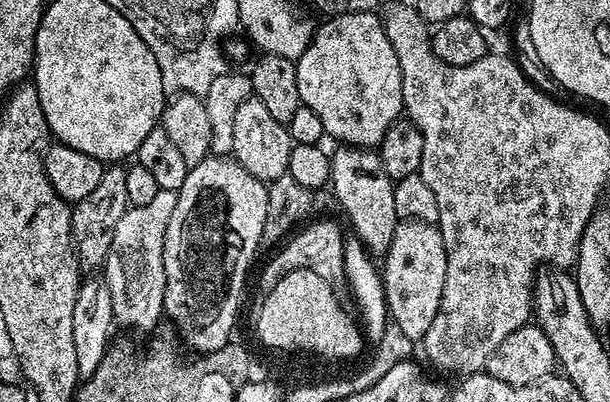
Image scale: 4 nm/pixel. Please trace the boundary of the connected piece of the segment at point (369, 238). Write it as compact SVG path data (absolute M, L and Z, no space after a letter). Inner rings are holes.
M340 145L338 149L331 154L330 189L335 189L335 198L343 205L351 221L350 229L361 239L368 253L372 256L386 255L395 227L400 221L393 208L395 183L385 172L374 149L345 145Z

